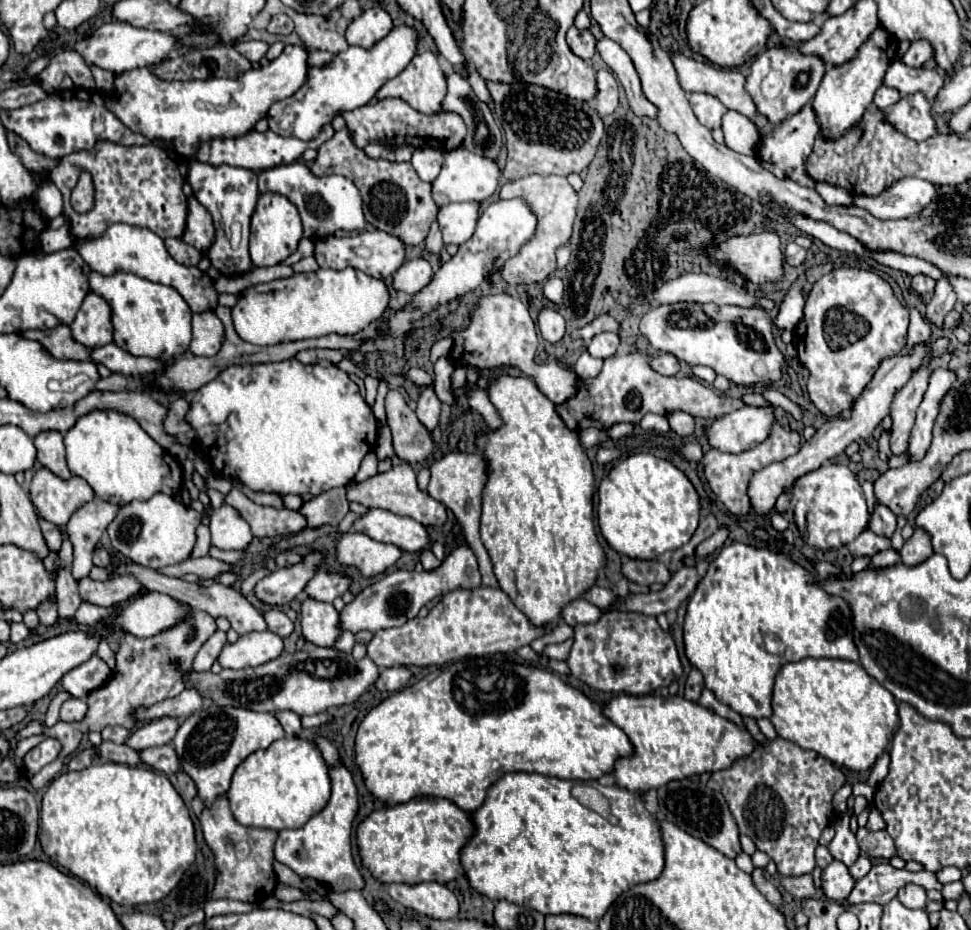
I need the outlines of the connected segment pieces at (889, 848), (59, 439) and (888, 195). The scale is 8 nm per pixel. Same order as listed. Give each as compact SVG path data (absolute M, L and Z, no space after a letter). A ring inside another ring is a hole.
M859 827L857 843L863 853L869 857L881 857L881 859L891 859L895 853L893 839L887 835L887 831L869 831L867 827Z
M43 431L35 437L35 447L37 447L37 461L51 469L55 475L61 479L69 479L71 471L65 461L65 443L63 435L59 431Z
M907 177L877 197L857 195L853 203L877 219L901 219L921 213L937 197L937 187L929 181Z

